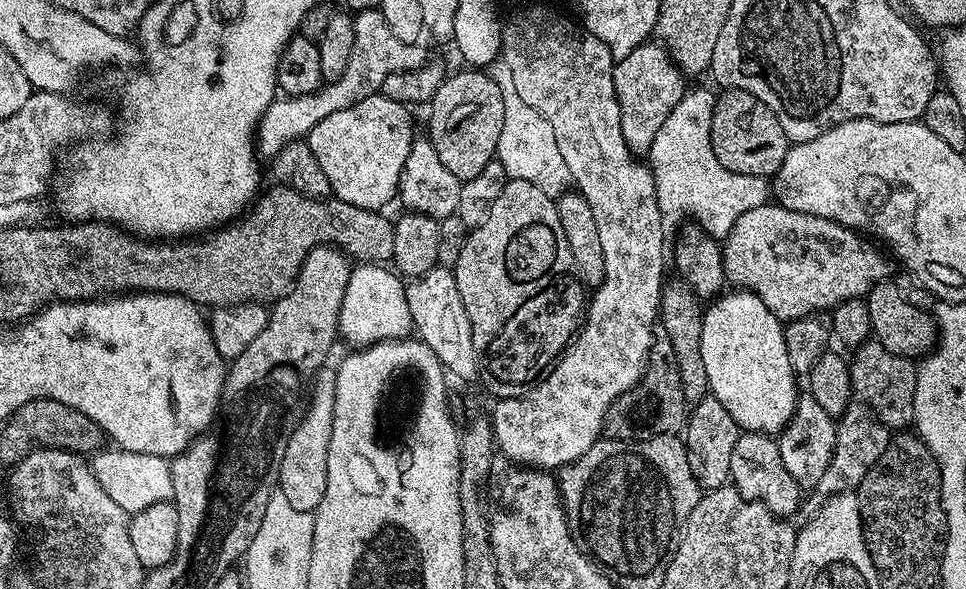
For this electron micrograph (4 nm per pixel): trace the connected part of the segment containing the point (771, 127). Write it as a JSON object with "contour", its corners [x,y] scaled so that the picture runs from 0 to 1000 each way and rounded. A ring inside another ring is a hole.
{"contour":[[[763,149],[746,154],[742,161],[735,231],[739,263],[753,289],[792,302],[802,301],[818,250],[817,234],[810,221],[810,207],[801,200],[801,187],[785,173],[781,160],[772,160],[772,153]]]}

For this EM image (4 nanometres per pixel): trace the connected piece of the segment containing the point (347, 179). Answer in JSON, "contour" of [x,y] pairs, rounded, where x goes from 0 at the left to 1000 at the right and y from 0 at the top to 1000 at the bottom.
{"contour":[[[390,160],[333,200],[329,214],[319,222],[317,243],[337,294],[347,338],[386,357],[396,355],[396,346],[411,338],[414,297],[429,236],[427,197],[422,190],[425,188],[419,178]]]}

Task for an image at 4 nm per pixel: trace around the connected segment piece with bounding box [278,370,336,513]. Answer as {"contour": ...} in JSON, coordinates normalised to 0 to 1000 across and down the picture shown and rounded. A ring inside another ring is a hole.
{"contour":[[[331,628],[326,633],[327,647],[323,652],[323,674],[319,679],[319,694],[306,715],[304,737],[296,750],[296,771],[292,771],[292,791],[290,793],[290,813],[288,832],[296,839],[296,847],[314,869],[326,871],[328,859],[333,852],[333,839],[337,839],[337,778],[342,771],[342,730],[346,730],[346,655],[347,637],[340,628]]]}

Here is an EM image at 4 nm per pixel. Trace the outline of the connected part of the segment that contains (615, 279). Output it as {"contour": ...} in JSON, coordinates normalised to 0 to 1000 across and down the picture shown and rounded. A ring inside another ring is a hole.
{"contour":[[[547,14],[543,20],[538,20],[530,36],[523,39],[520,48],[520,109],[527,115],[529,131],[532,136],[532,151],[536,153],[536,161],[545,173],[546,180],[551,180],[553,187],[561,194],[575,229],[578,241],[579,260],[583,263],[583,273],[589,282],[592,297],[591,311],[595,324],[601,326],[611,343],[611,358],[615,362],[615,379],[619,382],[619,411],[623,411],[623,445],[625,447],[625,470],[623,479],[611,503],[611,514],[607,523],[607,542],[604,557],[600,559],[596,577],[591,591],[581,604],[580,613],[573,621],[573,628],[563,643],[553,662],[549,662],[543,672],[533,672],[523,679],[514,677],[513,686],[507,698],[509,716],[509,739],[512,759],[522,772],[523,783],[535,791],[553,795],[556,798],[583,798],[586,789],[593,788],[611,757],[615,757],[617,747],[622,745],[627,727],[629,698],[631,689],[646,666],[651,666],[658,657],[658,650],[667,638],[667,623],[671,618],[671,596],[675,591],[677,562],[681,550],[683,535],[683,496],[689,480],[687,469],[687,397],[689,385],[686,377],[686,363],[682,360],[681,336],[678,333],[678,302],[675,299],[675,287],[666,270],[659,268],[656,260],[648,250],[648,234],[644,234],[644,200],[642,199],[642,182],[640,166],[636,153],[636,132],[634,131],[635,98],[634,87],[627,75],[624,75],[615,58],[611,58],[595,32],[583,27],[580,20],[575,20],[571,14]]]}

